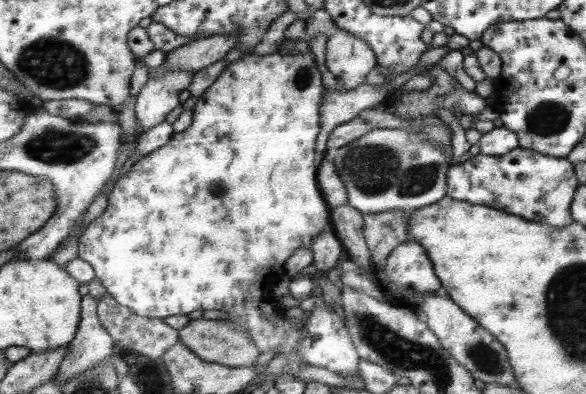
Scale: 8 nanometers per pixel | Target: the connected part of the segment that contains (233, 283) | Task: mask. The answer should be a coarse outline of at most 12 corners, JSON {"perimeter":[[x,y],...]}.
{"perimeter":[[242,53],[77,239],[106,293],[258,309],[329,227],[320,72]]}

